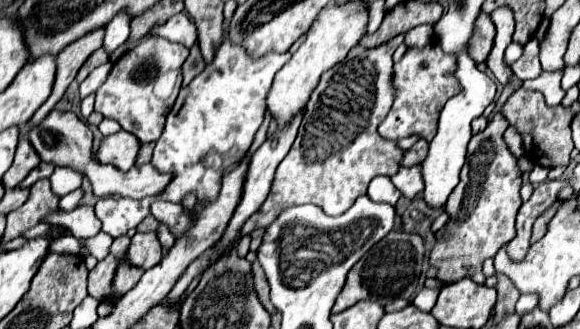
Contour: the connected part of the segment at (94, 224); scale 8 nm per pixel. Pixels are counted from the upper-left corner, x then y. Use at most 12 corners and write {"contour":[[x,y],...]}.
{"contour":[[93,206],[49,212],[41,222],[65,226],[77,240],[99,234]]}

